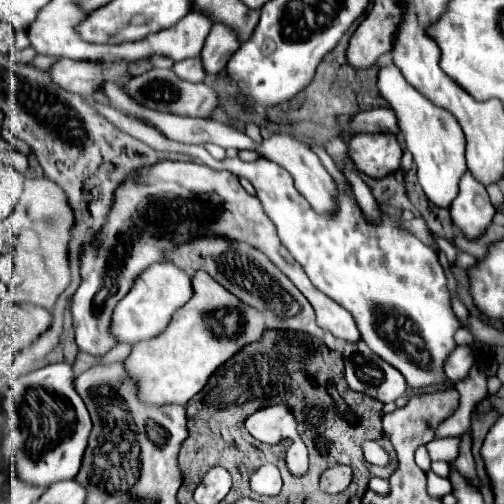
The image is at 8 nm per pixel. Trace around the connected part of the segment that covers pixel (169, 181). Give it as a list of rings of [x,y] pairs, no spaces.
[[[162,160],[158,164],[152,164],[150,168],[138,168],[138,172],[132,172],[128,180],[122,180],[122,184],[118,186],[118,192],[114,192],[114,204],[110,206],[110,216],[106,216],[106,224],[102,226],[102,232],[94,236],[94,244],[86,244],[86,248],[82,248],[82,256],[80,256],[82,282],[72,296],[72,316],[74,316],[78,348],[92,356],[100,356],[108,352],[116,344],[112,334],[108,332],[112,310],[116,302],[128,294],[136,276],[142,274],[154,262],[166,262],[168,252],[174,252],[174,248],[180,248],[182,244],[188,244],[190,240],[206,238],[206,236],[226,236],[228,240],[242,240],[258,248],[260,252],[264,252],[280,268],[280,272],[286,274],[292,280],[292,284],[308,298],[308,302],[316,310],[316,322],[320,328],[328,330],[330,334],[334,334],[334,338],[344,340],[344,342],[360,340],[358,326],[354,324],[354,318],[350,316],[350,312],[342,308],[338,302],[334,302],[332,298],[328,298],[324,292],[314,288],[314,284],[308,280],[306,272],[302,270],[302,266],[282,246],[274,224],[266,218],[260,206],[260,200],[256,196],[250,196],[242,188],[238,176],[234,176],[232,172],[214,170],[210,166],[196,164],[196,162]]]

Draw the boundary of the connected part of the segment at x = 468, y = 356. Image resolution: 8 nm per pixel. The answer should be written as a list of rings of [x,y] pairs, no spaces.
[[[468,344],[464,346],[456,346],[456,350],[446,358],[446,376],[450,382],[458,382],[462,378],[466,378],[468,370],[474,366],[474,356],[472,356],[472,348]]]

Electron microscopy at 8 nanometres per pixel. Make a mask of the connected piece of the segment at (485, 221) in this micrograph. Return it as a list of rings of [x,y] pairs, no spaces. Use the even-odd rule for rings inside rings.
[[[468,170],[460,180],[460,192],[450,204],[450,214],[454,224],[468,236],[476,238],[486,230],[492,222],[494,206],[488,198],[488,192],[478,180],[474,180],[472,172]]]

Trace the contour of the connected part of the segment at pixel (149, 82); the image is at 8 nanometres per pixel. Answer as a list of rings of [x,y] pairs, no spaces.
[[[150,70],[144,72],[142,76],[130,78],[126,82],[126,92],[142,106],[150,110],[160,110],[160,112],[170,112],[176,116],[190,116],[190,118],[208,118],[212,110],[216,108],[216,90],[210,84],[192,84],[178,80],[172,70]]]

